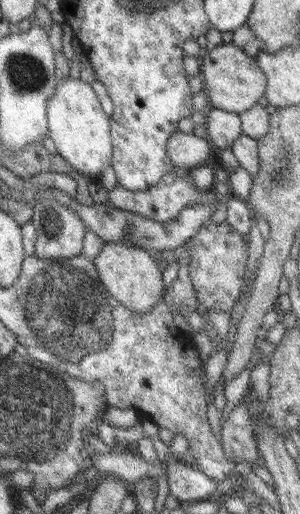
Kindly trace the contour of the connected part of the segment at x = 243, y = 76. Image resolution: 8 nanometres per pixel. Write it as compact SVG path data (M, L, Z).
M221 43L203 53L202 64L199 66L202 91L206 94L209 107L232 112L240 112L251 108L263 96L265 77L255 64L255 59L246 56L240 48L232 43Z

